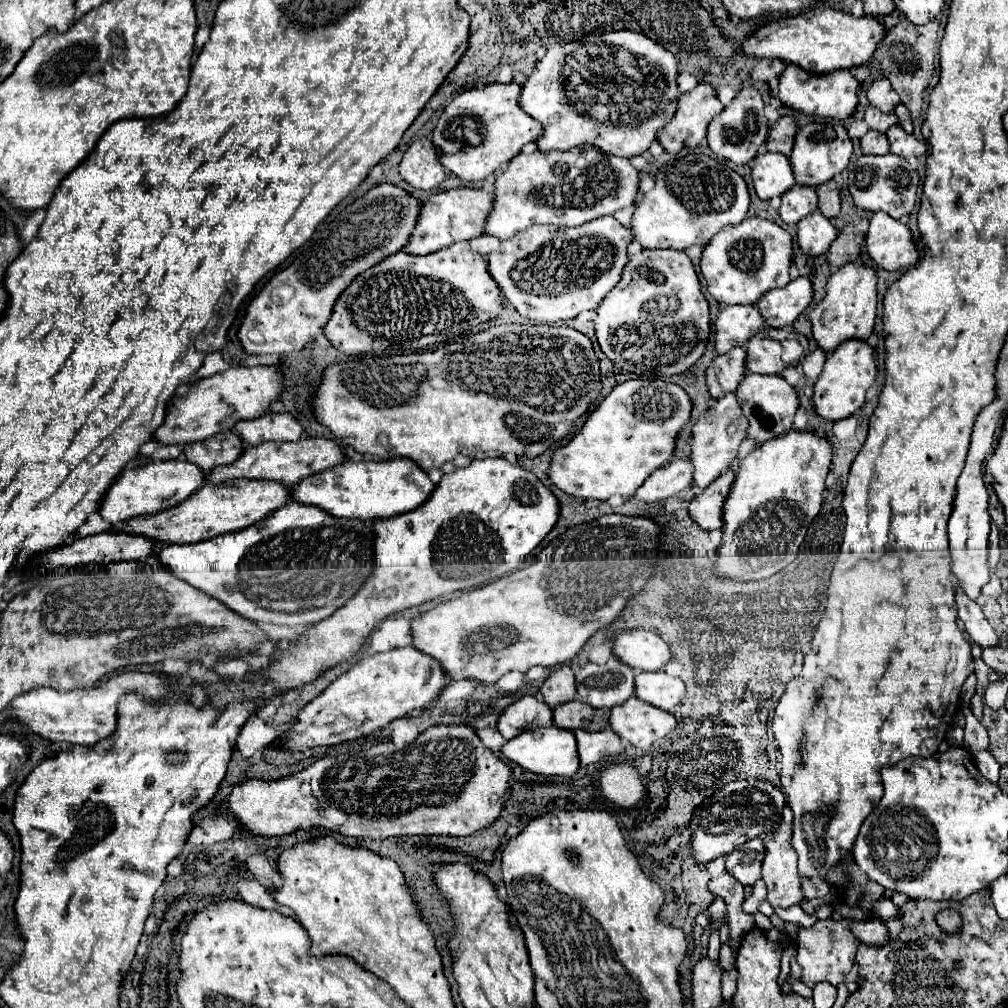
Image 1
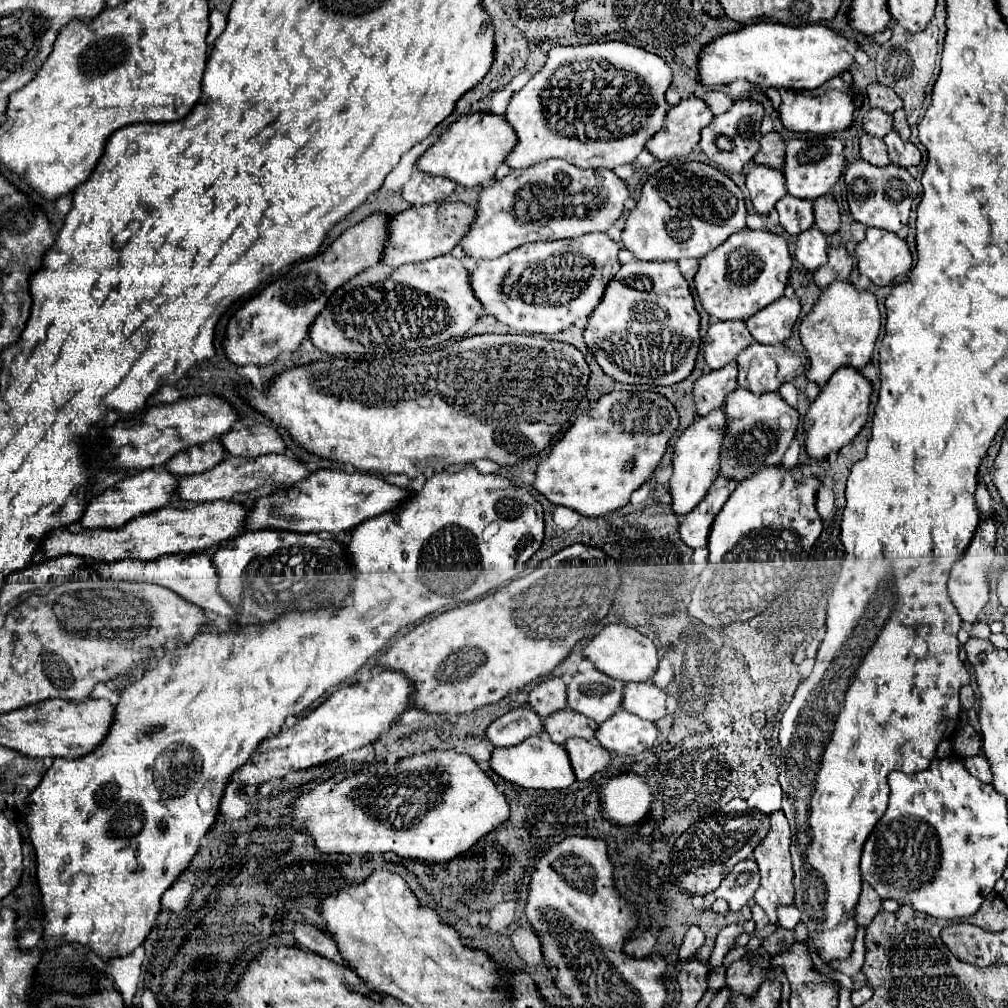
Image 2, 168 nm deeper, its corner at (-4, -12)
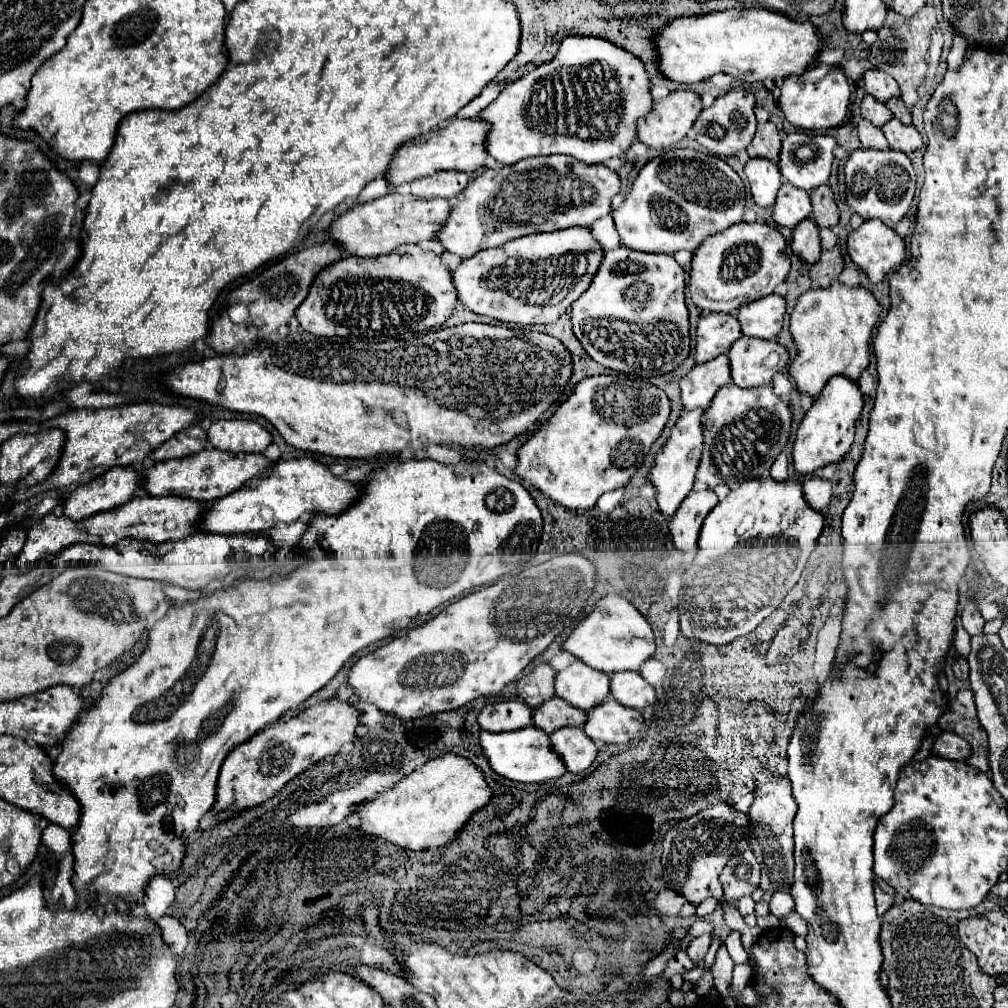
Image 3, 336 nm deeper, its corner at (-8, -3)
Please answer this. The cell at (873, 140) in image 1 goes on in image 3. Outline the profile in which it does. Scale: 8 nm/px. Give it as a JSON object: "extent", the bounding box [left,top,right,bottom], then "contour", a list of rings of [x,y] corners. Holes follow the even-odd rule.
{"extent":[858,119,888,149],"contour":[[[862,119],[858,123],[858,137],[864,147],[870,147],[870,149],[886,149],[888,147],[886,137],[882,135],[882,129],[878,129],[876,125],[872,125],[866,119]]]}

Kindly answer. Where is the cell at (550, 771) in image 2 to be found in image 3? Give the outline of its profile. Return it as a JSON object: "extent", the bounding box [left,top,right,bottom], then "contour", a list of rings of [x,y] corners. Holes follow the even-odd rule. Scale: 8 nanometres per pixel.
{"extent":[478,727,566,783],"contour":[[[524,727],[524,729],[518,729],[518,731],[510,731],[510,733],[480,731],[478,741],[480,741],[480,747],[482,747],[484,755],[488,757],[490,767],[498,775],[502,775],[510,781],[544,783],[544,781],[550,781],[550,779],[558,779],[566,773],[566,765],[552,751],[552,743],[550,743],[548,735],[542,733],[536,727]]]}

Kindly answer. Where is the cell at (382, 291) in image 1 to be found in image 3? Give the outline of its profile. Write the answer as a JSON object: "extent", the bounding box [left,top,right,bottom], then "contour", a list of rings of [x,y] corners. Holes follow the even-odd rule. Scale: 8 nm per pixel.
{"extent":[296,245,456,345],"contour":[[[402,245],[398,247],[398,251],[392,251],[390,255],[378,255],[374,259],[358,259],[358,257],[350,257],[350,255],[344,255],[342,259],[334,261],[334,265],[328,265],[324,267],[312,281],[310,285],[310,291],[308,291],[308,297],[302,301],[302,305],[298,307],[296,311],[296,319],[298,323],[312,335],[316,337],[348,337],[352,335],[352,339],[394,339],[394,345],[396,345],[396,339],[406,339],[408,333],[410,335],[416,335],[416,333],[422,333],[422,331],[430,331],[430,329],[438,329],[438,325],[442,325],[446,321],[446,317],[454,311],[456,307],[456,289],[452,285],[452,277],[450,277],[450,269],[442,265],[440,261],[440,255],[432,253],[432,251],[424,251],[420,249],[418,245]]]}

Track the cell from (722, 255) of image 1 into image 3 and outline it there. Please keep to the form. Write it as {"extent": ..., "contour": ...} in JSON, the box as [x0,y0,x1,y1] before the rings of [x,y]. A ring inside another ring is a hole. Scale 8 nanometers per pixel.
{"extent":[690,223,790,313],"contour":[[[736,223],[718,235],[704,239],[690,265],[690,299],[702,311],[738,313],[738,307],[774,291],[786,279],[790,259],[784,237],[766,223]]]}

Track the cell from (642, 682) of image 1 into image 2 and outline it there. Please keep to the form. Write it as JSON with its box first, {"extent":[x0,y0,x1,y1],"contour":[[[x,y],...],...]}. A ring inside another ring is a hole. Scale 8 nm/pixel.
{"extent":[622,682,666,720],"contour":[[[628,682],[624,690],[624,700],[622,708],[644,718],[644,720],[660,720],[666,716],[666,692],[654,686],[652,682],[642,682],[634,684]]]}

